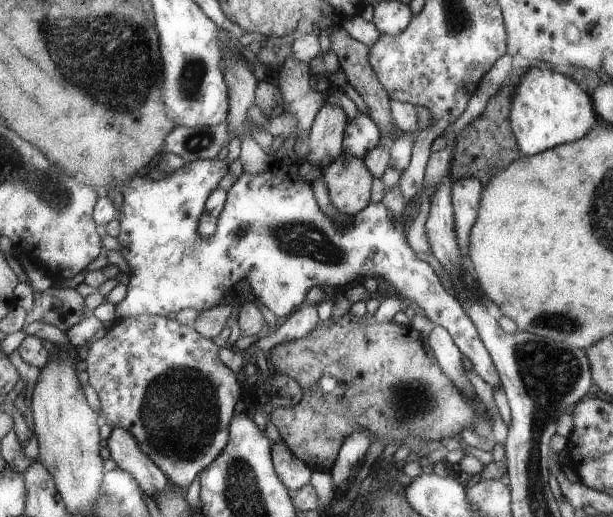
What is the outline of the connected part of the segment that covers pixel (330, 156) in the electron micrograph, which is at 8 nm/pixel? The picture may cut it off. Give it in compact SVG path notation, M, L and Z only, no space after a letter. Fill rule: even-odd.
M324 102L323 106L316 112L310 131L309 151L306 160L310 161L313 167L323 169L332 160L335 160L343 152L343 141L345 136L345 127L348 123L346 112L338 105Z

